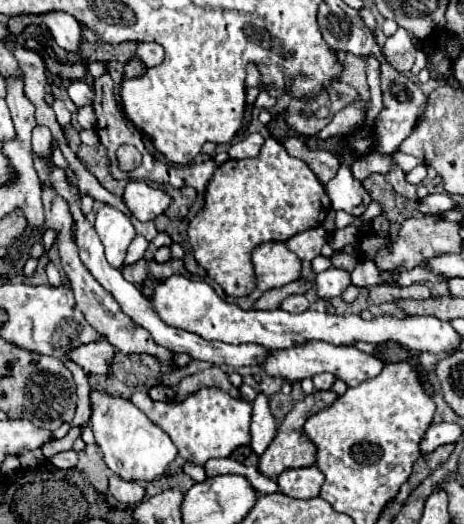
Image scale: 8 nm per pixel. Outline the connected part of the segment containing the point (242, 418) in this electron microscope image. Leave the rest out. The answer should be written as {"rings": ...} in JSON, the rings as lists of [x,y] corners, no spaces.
{"rings":[[[201,387],[183,401],[153,401],[145,389],[135,391],[131,401],[177,445],[179,455],[169,463],[167,471],[181,471],[185,463],[205,465],[213,457],[229,457],[237,447],[249,445],[251,441],[251,417],[253,403],[235,399],[219,387]]]}

